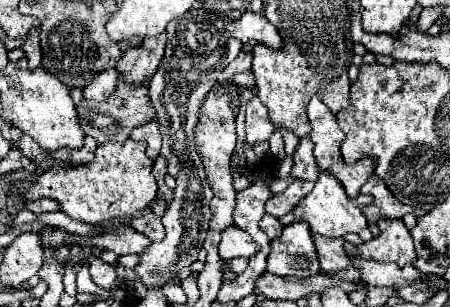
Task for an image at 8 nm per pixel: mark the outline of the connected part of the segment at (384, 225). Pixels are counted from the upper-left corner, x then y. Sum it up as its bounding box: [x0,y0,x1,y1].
[344,219,416,265]

